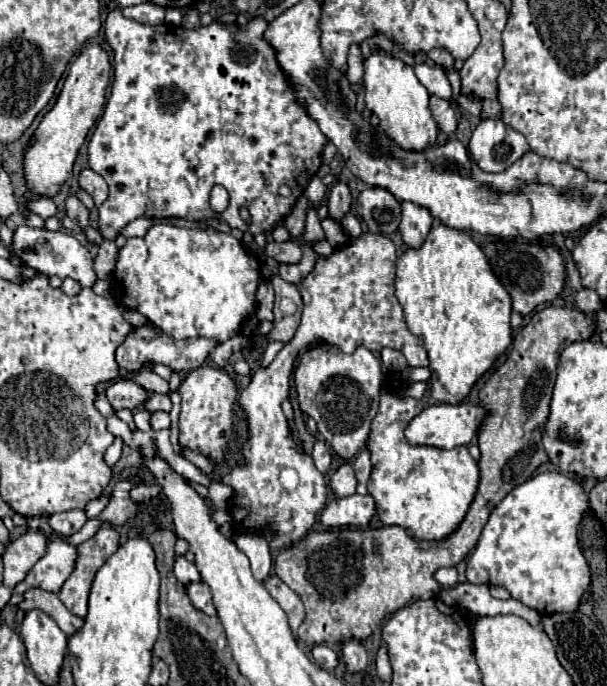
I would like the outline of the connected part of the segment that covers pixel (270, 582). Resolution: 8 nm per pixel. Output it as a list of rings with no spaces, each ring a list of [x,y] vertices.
[[[272,576],[264,582],[266,590],[272,594],[272,598],[280,604],[280,608],[288,614],[288,624],[292,628],[292,634],[298,632],[300,624],[304,622],[304,606],[296,592],[292,592],[280,578]]]

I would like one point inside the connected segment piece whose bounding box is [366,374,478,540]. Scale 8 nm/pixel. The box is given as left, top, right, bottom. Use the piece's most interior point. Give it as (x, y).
(427, 491)

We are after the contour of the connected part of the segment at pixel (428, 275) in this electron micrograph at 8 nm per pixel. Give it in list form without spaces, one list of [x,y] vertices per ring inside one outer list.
[[[444,224],[432,226],[420,248],[408,248],[396,262],[396,296],[404,308],[404,318],[412,334],[422,338],[424,348],[430,358],[430,394],[434,400],[446,404],[462,402],[472,384],[496,362],[496,358],[510,346],[512,328],[510,328],[510,312],[512,300],[500,280],[494,276],[486,254],[474,242],[474,238],[466,232],[448,228]]]

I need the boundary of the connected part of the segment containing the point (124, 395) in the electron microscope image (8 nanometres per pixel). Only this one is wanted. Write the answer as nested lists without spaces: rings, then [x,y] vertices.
[[[118,380],[106,390],[106,398],[114,410],[122,410],[122,408],[134,410],[140,402],[144,402],[148,398],[148,392],[144,388],[140,388],[136,382]]]

